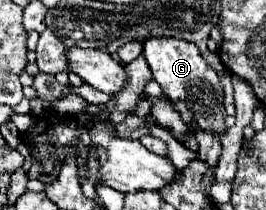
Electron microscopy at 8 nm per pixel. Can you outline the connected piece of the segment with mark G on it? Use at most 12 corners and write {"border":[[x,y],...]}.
{"border":[[144,41],[144,57],[170,101],[202,129],[224,133],[218,73],[194,43]]}

